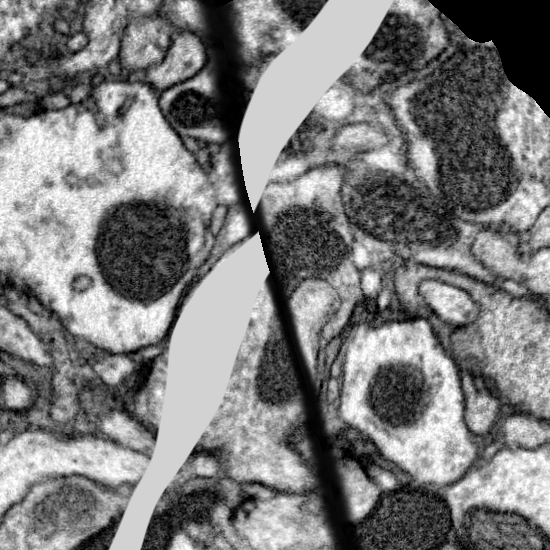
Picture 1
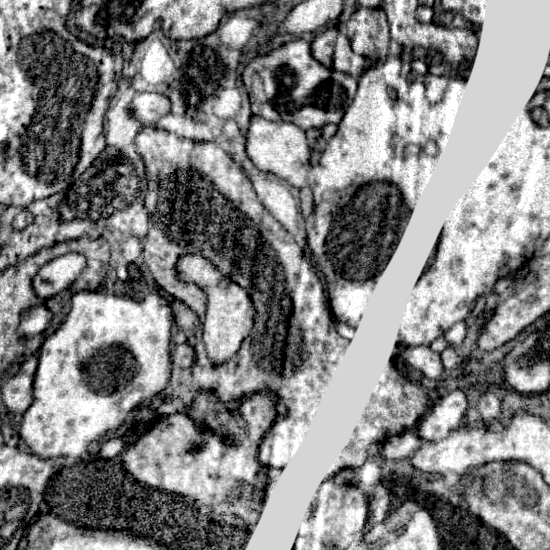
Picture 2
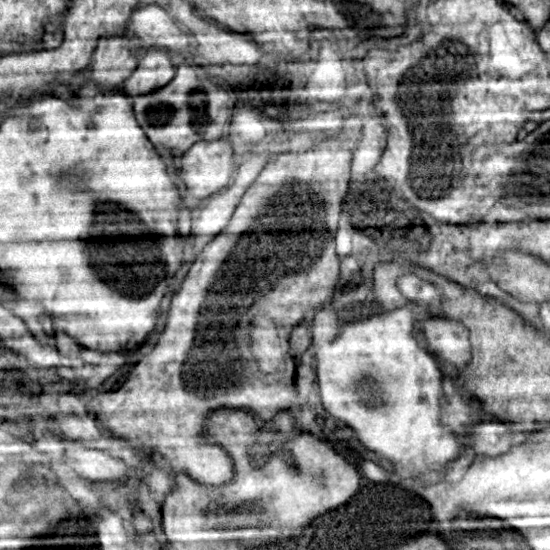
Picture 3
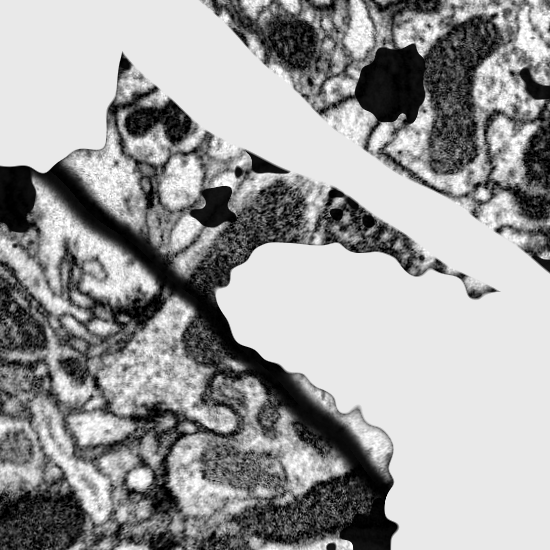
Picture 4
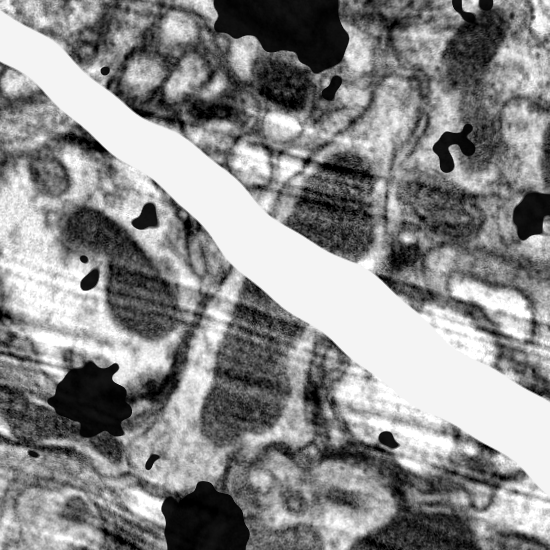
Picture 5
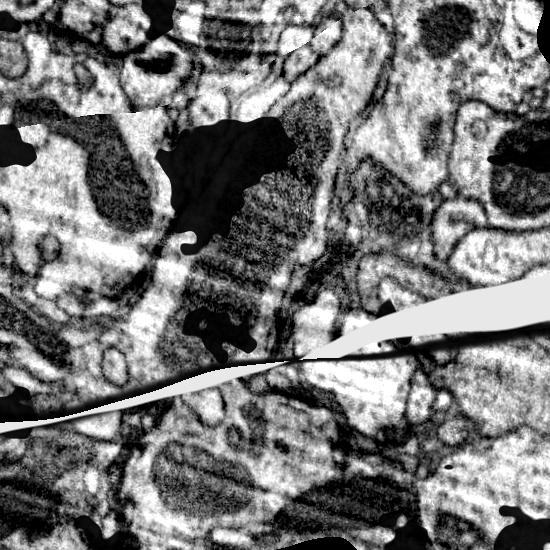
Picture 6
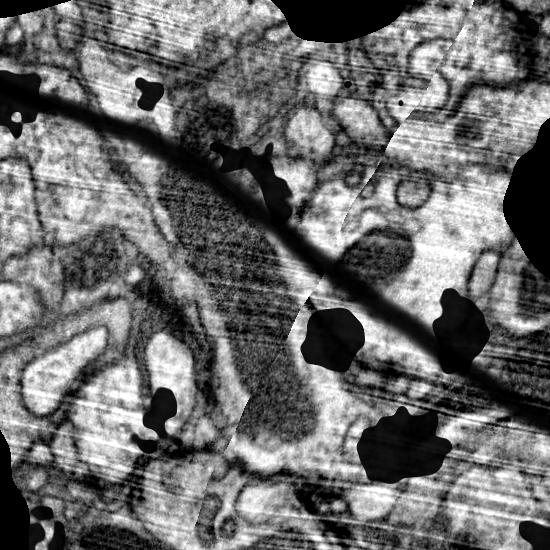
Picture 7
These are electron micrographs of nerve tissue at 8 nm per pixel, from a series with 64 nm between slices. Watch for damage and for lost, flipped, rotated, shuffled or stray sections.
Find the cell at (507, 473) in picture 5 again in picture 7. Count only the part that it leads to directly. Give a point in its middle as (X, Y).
(37, 479)

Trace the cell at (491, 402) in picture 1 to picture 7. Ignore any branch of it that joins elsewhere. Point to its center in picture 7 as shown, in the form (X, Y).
(63, 444)

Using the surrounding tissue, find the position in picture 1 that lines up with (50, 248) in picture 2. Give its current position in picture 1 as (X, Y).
(457, 277)

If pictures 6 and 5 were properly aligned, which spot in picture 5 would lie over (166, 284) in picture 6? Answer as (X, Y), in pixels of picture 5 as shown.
(199, 371)

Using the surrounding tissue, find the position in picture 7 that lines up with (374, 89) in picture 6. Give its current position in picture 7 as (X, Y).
(114, 159)

